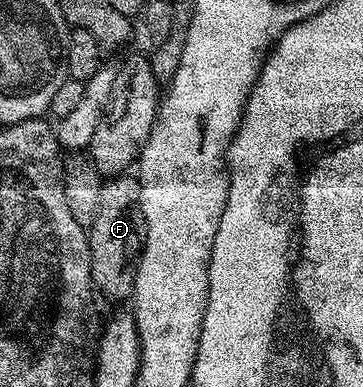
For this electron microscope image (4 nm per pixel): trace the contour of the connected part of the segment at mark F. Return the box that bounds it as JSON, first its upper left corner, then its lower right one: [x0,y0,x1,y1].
[87,174,145,301]

